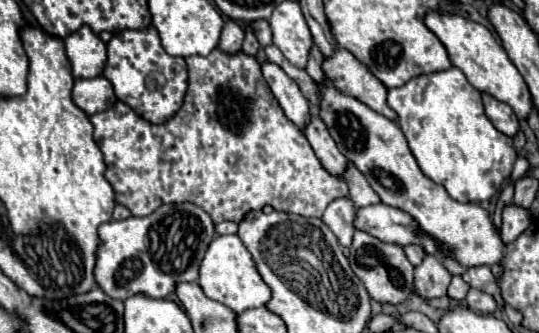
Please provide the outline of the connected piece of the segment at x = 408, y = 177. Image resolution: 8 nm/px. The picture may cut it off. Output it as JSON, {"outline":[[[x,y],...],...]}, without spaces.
{"outline":[[[330,81],[324,89],[320,117],[334,137],[340,153],[364,173],[382,203],[406,211],[418,223],[418,231],[426,231],[426,235],[434,235],[434,239],[438,239],[442,253],[458,261],[462,267],[492,267],[502,259],[504,243],[490,211],[478,203],[454,201],[442,185],[428,179],[408,149],[406,137],[402,135],[398,123],[372,111],[362,101],[338,91],[338,87]]]}

